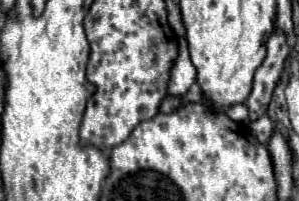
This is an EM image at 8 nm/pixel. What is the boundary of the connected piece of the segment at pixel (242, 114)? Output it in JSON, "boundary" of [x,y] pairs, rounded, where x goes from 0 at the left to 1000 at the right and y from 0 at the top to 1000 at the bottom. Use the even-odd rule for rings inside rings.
{"boundary":[[[786,517],[786,527],[766,527],[753,547],[753,567],[786,597],[786,607],[826,607],[826,537],[813,517]]]}

